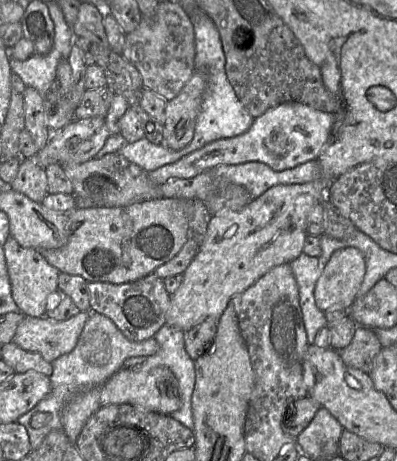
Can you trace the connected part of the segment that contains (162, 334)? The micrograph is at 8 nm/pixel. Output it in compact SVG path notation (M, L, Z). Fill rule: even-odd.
M164 324L154 338L159 344L159 350L152 356L146 357L141 364L142 370L158 366L168 367L178 380L181 394L181 407L170 414L185 427L193 430L192 395L195 387L194 361L184 348L184 331Z

